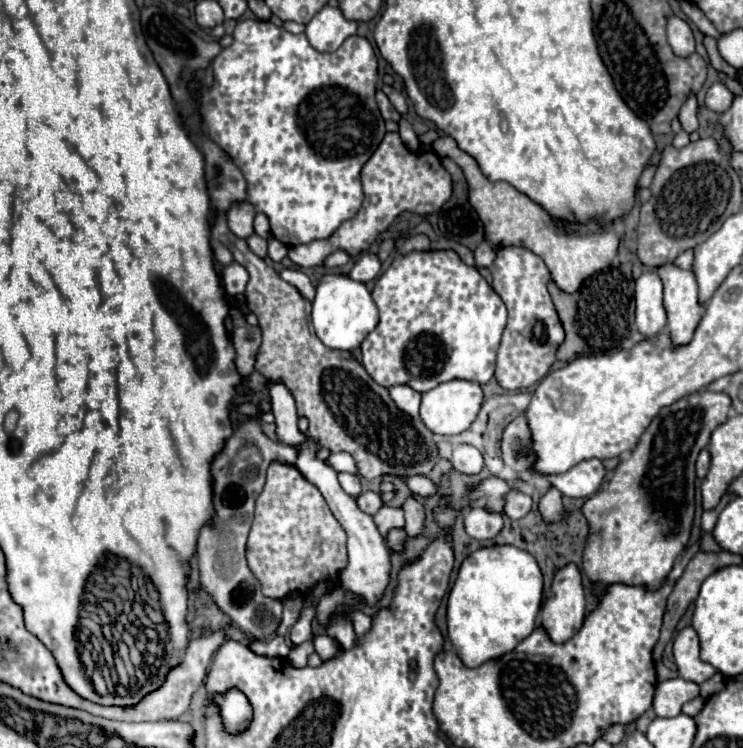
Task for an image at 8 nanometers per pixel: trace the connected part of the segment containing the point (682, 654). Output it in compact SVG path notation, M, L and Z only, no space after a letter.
M686 626L678 632L674 640L674 660L678 666L678 674L684 680L692 680L696 684L702 684L716 672L716 668L700 660L700 642L692 626Z

